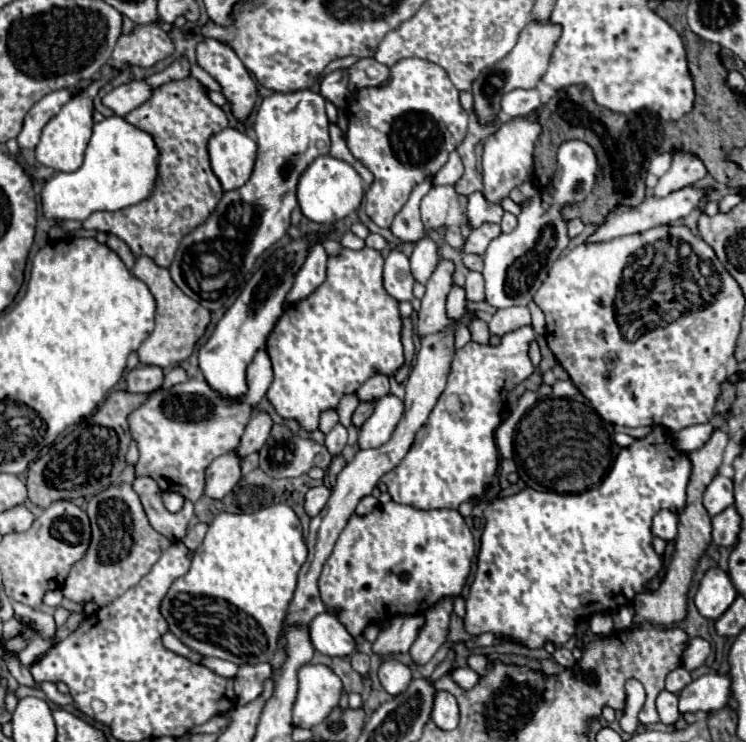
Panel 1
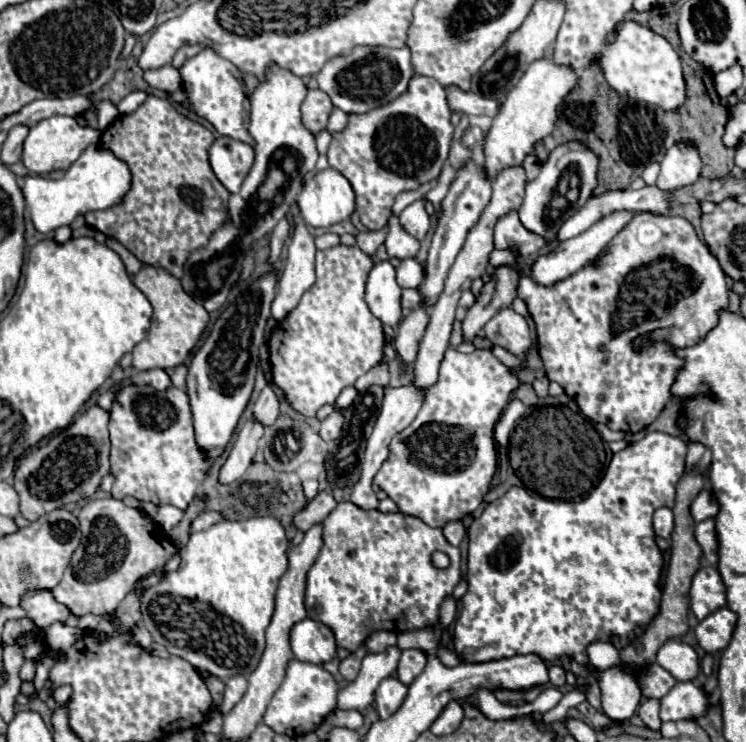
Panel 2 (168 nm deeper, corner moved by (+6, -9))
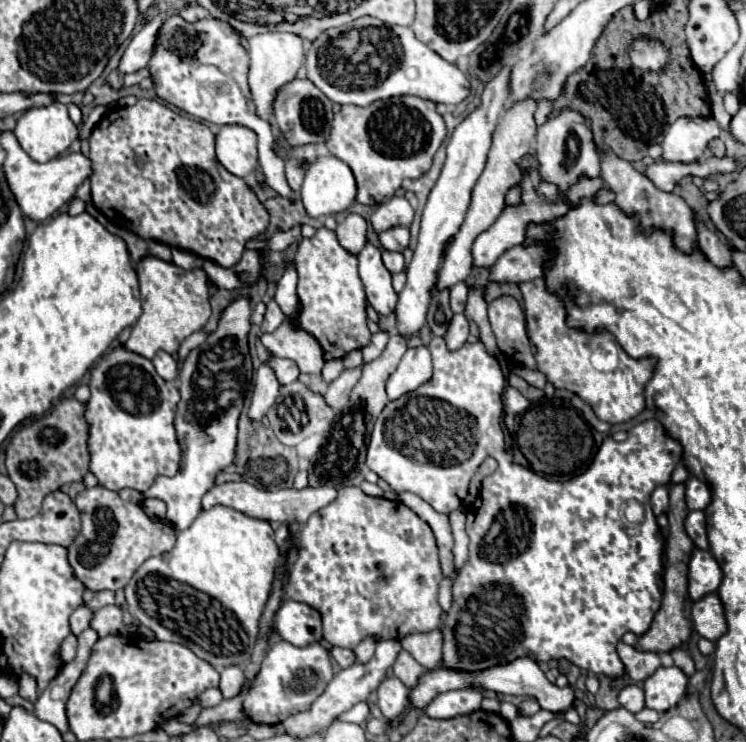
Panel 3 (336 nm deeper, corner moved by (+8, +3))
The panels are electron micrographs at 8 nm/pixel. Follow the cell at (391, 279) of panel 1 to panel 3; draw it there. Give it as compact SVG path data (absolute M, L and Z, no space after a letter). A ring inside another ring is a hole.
M365 244L357 254L359 276L365 286L365 296L369 304L379 314L391 314L397 304L397 294L391 286L391 272L381 264L381 250Z

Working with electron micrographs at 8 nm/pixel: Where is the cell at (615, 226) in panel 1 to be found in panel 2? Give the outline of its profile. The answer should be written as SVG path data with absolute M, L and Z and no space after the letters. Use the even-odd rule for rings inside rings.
M631 210L613 212L613 214L605 216L605 218L601 218L599 222L595 222L587 232L583 232L583 234L571 238L571 240L559 242L559 244L557 244L557 252L555 252L555 248L551 248L547 254L541 254L541 256L537 258L537 262L535 262L533 268L531 268L531 278L533 278L535 282L539 282L539 284L549 286L549 284L555 284L557 280L563 280L563 278L575 274L575 272L577 272L579 268L583 268L589 260L597 258L597 256L603 252L603 248L605 248L637 214L639 214L639 212L631 212Z

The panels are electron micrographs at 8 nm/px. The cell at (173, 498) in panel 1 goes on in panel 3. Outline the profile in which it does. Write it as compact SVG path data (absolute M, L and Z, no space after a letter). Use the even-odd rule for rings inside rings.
M147 498L147 500L143 500L141 506L151 520L165 520L165 502L161 502L157 498Z

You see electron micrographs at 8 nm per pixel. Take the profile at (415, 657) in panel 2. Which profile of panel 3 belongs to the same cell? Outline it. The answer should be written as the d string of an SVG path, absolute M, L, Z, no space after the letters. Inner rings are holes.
M401 650L397 662L393 664L393 674L395 674L407 688L415 688L417 682L419 682L419 678L425 674L425 668L423 668L419 662L415 662L409 652Z

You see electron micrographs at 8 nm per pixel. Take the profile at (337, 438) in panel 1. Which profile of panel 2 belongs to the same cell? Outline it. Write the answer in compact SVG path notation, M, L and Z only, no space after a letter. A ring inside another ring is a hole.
M335 410L331 412L323 422L321 422L321 430L319 436L329 442L329 440L337 440L341 436L341 426L343 426L343 416Z

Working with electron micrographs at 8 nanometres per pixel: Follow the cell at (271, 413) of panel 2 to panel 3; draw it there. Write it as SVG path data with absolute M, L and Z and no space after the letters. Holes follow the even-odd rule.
M269 354L269 360L273 364L273 370L275 370L275 376L277 376L279 384L289 384L289 382L293 382L301 374L297 364L295 364L295 360L277 358L275 354Z

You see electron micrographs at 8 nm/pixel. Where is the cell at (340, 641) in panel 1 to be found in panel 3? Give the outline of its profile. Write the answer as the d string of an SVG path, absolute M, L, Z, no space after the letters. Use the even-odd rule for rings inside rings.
M283 600L281 608L275 612L275 630L281 640L295 646L305 646L323 638L319 612L295 600Z

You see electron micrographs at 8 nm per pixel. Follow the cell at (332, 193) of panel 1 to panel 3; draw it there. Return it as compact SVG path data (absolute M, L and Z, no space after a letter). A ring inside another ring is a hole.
M335 156L317 158L309 166L309 170L305 174L305 182L303 182L301 192L299 192L303 206L311 218L323 218L329 214L347 212L351 208L351 204L355 202L355 194L357 194L357 186L355 186L355 176L353 176L351 168Z

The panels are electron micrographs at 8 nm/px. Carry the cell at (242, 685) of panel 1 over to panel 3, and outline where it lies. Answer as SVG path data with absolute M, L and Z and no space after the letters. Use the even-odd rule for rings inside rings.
M229 666L221 672L221 682L219 682L219 690L223 694L223 698L233 698L237 696L237 692L241 690L245 678L243 678L243 670L237 666Z

